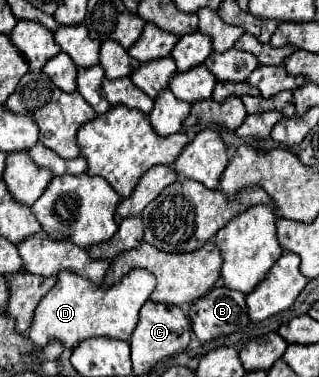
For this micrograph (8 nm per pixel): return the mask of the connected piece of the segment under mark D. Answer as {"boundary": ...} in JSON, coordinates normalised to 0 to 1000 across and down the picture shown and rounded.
{"boundary":[[[417,716],[379,753],[323,764],[292,759],[273,737],[235,727],[185,727],[179,753],[154,769],[154,780],[122,801],[110,822],[103,859],[91,870],[91,897],[116,918],[147,918],[160,902],[197,907],[210,928],[229,928],[248,907],[273,897],[361,897],[361,902],[411,902],[411,886],[436,849],[442,812],[467,796],[486,759],[486,737],[461,716]]]}

